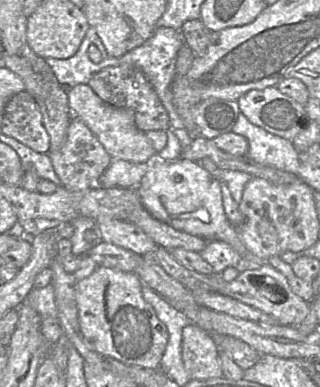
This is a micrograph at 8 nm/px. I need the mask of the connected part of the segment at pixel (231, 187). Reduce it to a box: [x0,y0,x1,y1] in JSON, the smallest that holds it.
[211,168,252,227]

